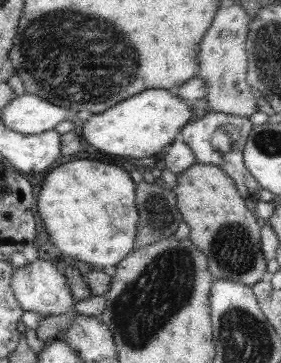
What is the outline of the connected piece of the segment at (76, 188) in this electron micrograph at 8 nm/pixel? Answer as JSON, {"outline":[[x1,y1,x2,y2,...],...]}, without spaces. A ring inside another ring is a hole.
{"outline":[[72,160,54,168,42,182,36,198,36,212,42,218,48,240,62,256,92,264,97,270,116,267,134,248,138,220,134,208,134,182,118,166,92,160]]}

